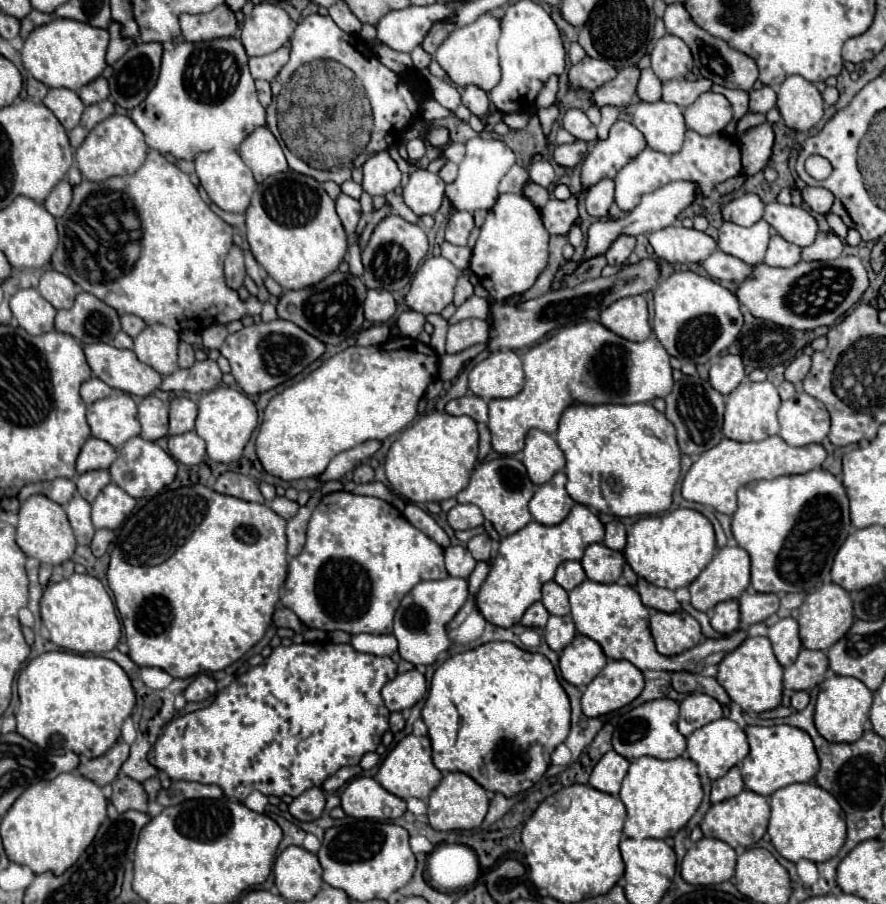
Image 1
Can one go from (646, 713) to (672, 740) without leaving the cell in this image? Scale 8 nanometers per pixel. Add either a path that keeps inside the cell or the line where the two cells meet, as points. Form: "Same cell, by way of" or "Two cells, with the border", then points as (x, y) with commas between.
Same cell, by way of (673, 738)

